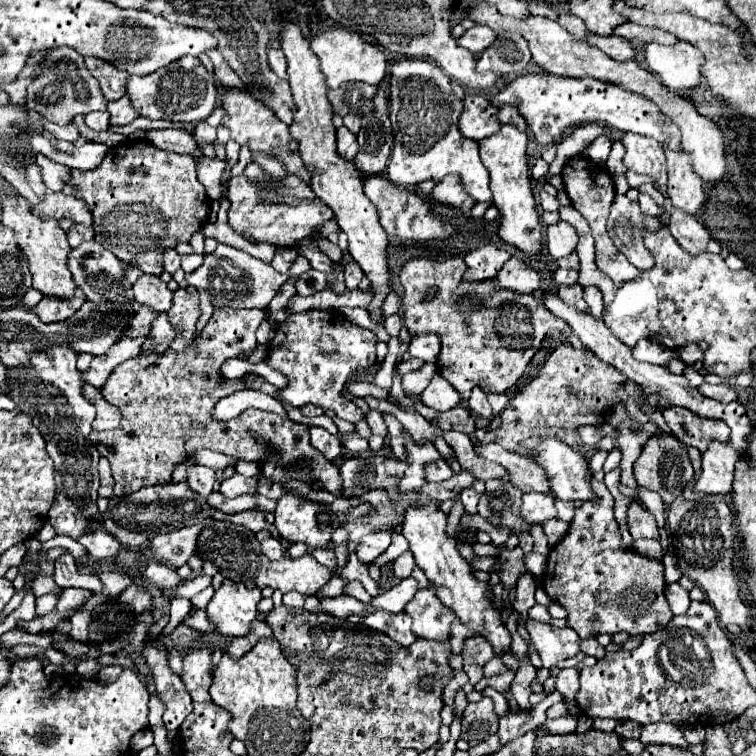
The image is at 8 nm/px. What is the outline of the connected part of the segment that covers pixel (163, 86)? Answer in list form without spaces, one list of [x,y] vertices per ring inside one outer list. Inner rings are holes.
[[[182,57],[164,69],[150,75],[130,75],[126,81],[126,95],[140,117],[148,119],[170,119],[180,121],[186,127],[194,127],[204,121],[216,107],[216,85],[214,77],[204,69],[198,57]]]

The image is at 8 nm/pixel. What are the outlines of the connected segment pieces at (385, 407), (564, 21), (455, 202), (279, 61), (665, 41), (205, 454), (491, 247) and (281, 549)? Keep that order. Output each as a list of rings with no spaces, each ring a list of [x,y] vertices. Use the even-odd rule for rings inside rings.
[[[374,399],[371,401],[371,408],[379,410],[380,413],[390,413],[398,418],[403,428],[414,437],[416,443],[424,443],[424,441],[435,442],[437,438],[436,431],[429,422],[419,413],[406,412],[399,407],[393,405],[387,400]]]
[[[560,13],[558,15],[558,23],[562,25],[562,27],[566,27],[576,39],[584,39],[584,41],[588,41],[588,29],[586,29],[586,25],[584,25],[584,21],[580,21],[576,15],[572,15],[572,13]]]
[[[448,175],[440,183],[436,183],[430,197],[432,197],[434,203],[454,207],[454,209],[458,209],[462,213],[468,213],[472,209],[472,205],[474,205],[474,199],[466,195],[466,191],[462,189],[462,183],[460,183],[460,179],[456,175]]]
[[[268,49],[268,63],[272,67],[272,71],[280,77],[280,79],[286,79],[286,57],[282,53],[282,49]]]
[[[622,23],[614,29],[614,35],[618,37],[624,37],[632,43],[662,43],[662,45],[672,45],[676,41],[676,35],[668,33],[668,31],[662,31],[662,29],[656,29],[656,27],[640,27],[636,23]]]
[[[196,449],[196,453],[190,459],[196,465],[208,465],[212,469],[226,469],[228,465],[236,465],[236,461],[238,461],[234,457],[226,457],[226,455],[220,455],[216,451],[210,451],[210,449]]]
[[[484,243],[482,247],[466,253],[464,261],[468,265],[468,271],[464,273],[464,279],[488,279],[496,277],[496,273],[502,269],[502,265],[510,259],[510,253],[496,245],[496,243]]]
[[[262,529],[260,533],[256,533],[256,539],[262,543],[262,553],[264,553],[268,559],[276,561],[276,559],[284,557],[286,547],[282,545],[282,541],[280,541],[280,539],[276,539],[274,535],[270,535],[270,531],[268,531],[268,529]]]

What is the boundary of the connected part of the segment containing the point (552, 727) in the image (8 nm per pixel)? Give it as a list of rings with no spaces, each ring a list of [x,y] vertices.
[[[560,717],[560,719],[546,719],[546,723],[542,725],[542,729],[546,733],[572,733],[576,729],[576,719],[574,717]]]

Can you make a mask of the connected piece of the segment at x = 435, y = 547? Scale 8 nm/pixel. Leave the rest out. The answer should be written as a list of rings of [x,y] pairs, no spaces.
[[[430,501],[426,505],[412,505],[404,513],[404,537],[410,541],[410,551],[414,553],[416,565],[426,573],[430,583],[436,585],[436,595],[438,599],[456,611],[456,615],[462,619],[462,623],[468,623],[478,635],[482,633],[482,627],[486,629],[484,637],[492,643],[494,653],[504,653],[502,659],[510,669],[518,669],[518,661],[510,653],[510,633],[502,625],[500,611],[494,609],[492,597],[486,597],[486,591],[490,589],[488,583],[480,583],[474,579],[472,567],[468,565],[466,559],[460,557],[456,541],[446,537],[446,513],[440,509],[438,501]]]

